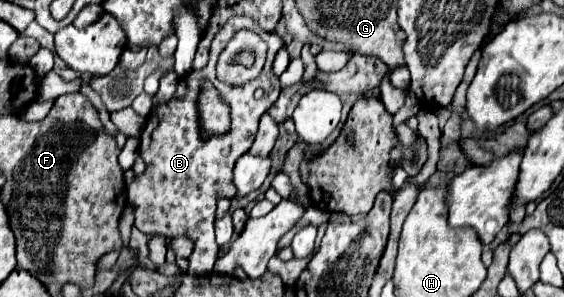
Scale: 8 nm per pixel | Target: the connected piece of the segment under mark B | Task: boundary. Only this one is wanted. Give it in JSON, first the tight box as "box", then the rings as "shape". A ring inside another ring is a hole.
{"box":[128,17,282,277],"shape":[[[232,17],[214,37],[208,65],[202,71],[192,71],[190,75],[180,79],[174,97],[166,105],[156,107],[154,113],[150,113],[148,123],[140,135],[140,157],[146,161],[146,171],[138,175],[134,183],[128,187],[128,203],[134,205],[134,215],[136,215],[134,227],[138,227],[148,235],[188,237],[190,241],[194,241],[194,251],[188,257],[188,271],[186,271],[190,277],[208,275],[218,259],[220,249],[214,241],[216,203],[222,197],[234,197],[236,187],[232,183],[232,167],[236,159],[250,149],[260,117],[280,95],[278,77],[272,73],[272,61],[280,47],[282,47],[282,39],[276,33],[268,33],[260,29],[248,17]],[[240,29],[250,29],[258,33],[270,45],[268,45],[268,59],[262,73],[254,81],[248,81],[246,85],[232,87],[216,79],[216,63],[226,43]],[[202,81],[210,81],[220,91],[220,95],[226,99],[230,107],[230,119],[232,119],[230,131],[224,135],[208,137],[206,145],[196,117],[196,97],[200,95]],[[258,87],[264,89],[262,99],[254,99],[254,91]]]}

